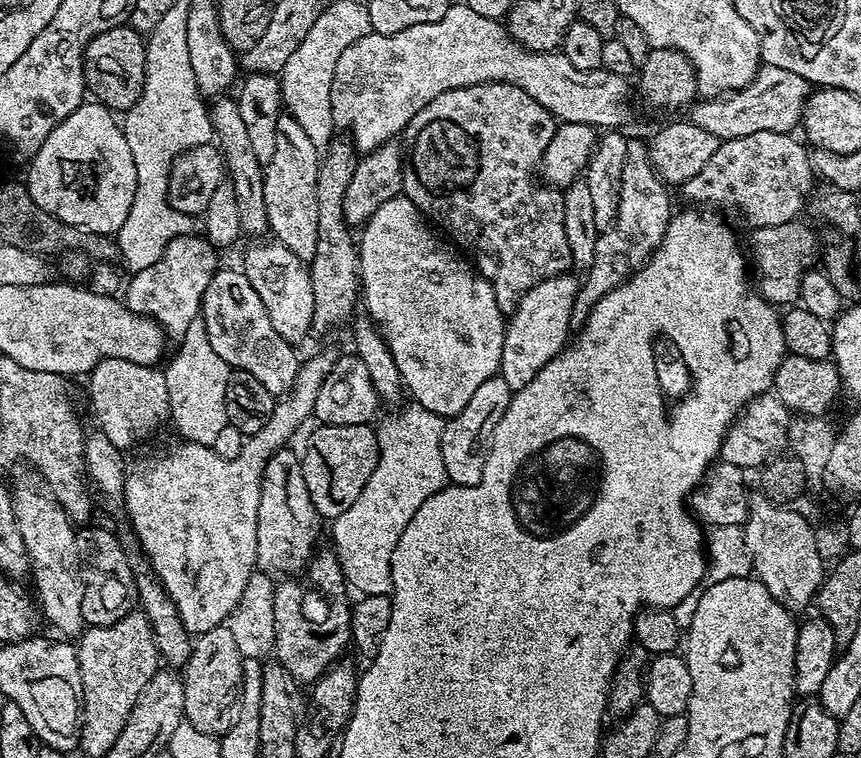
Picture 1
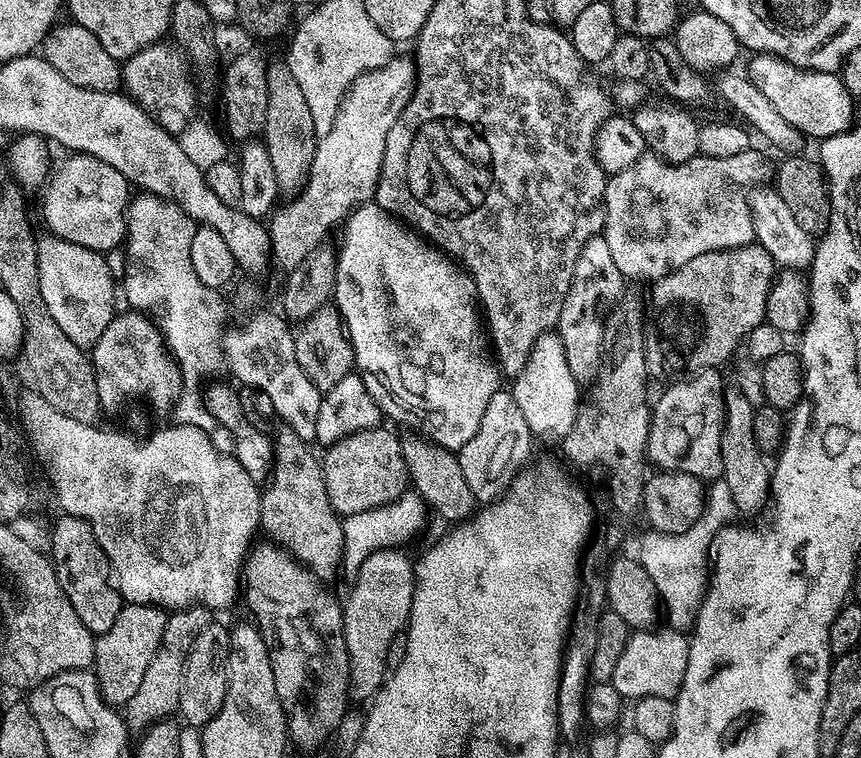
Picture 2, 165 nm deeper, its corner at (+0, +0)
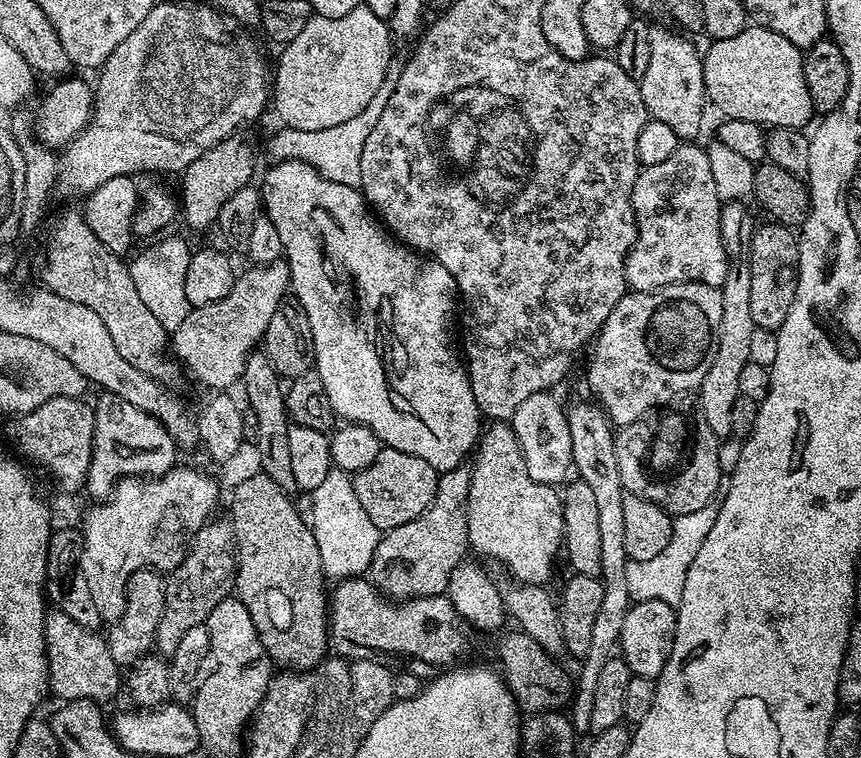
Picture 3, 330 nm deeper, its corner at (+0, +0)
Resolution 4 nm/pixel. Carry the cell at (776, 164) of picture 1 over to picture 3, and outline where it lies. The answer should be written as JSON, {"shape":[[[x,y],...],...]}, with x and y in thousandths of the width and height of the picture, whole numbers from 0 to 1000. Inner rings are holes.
{"shape":[[[791,187],[778,208],[763,214],[761,219],[747,218],[736,240],[734,270],[739,284],[739,323],[725,347],[725,365],[735,385],[763,385],[765,380],[792,372],[815,372],[830,380],[836,380],[841,373],[848,339],[841,327],[836,297],[839,265],[822,202],[811,191],[808,187]]]}

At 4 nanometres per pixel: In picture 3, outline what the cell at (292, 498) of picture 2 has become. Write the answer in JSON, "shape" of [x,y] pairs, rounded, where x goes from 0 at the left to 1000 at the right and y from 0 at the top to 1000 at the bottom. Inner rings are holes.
{"shape":[[[294,462],[286,472],[281,508],[283,507],[283,522],[288,526],[287,542],[293,544],[295,551],[300,551],[297,563],[300,575],[295,584],[295,592],[302,600],[300,617],[314,631],[318,631],[323,641],[328,641],[331,646],[339,646],[344,644],[344,636],[337,620],[337,573],[334,571],[337,550],[330,529],[332,517],[328,507],[325,512],[325,505],[328,497],[321,491],[307,464]]]}

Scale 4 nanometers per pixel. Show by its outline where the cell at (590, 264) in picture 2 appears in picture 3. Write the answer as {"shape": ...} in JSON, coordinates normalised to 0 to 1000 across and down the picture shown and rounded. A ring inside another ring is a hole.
{"shape":[[[674,528],[670,530],[670,533],[660,533],[657,542],[660,546],[660,561],[662,562],[662,575],[663,575],[663,594],[664,594],[664,609],[666,609],[666,619],[668,620],[668,624],[672,628],[672,632],[681,636],[681,639],[685,642],[685,646],[690,650],[690,662],[693,664],[693,672],[695,672],[695,699],[696,699],[696,715],[699,720],[698,724],[698,732],[699,732],[699,741],[697,743],[697,761],[700,768],[700,786],[699,786],[699,796],[698,796],[698,803],[695,805],[695,811],[692,817],[690,818],[690,827],[689,827],[689,840],[685,844],[685,854],[682,858],[682,863],[675,869],[674,876],[676,876],[674,881],[674,887],[670,892],[667,900],[667,909],[666,909],[666,917],[663,920],[662,925],[662,935],[664,934],[664,939],[662,938],[662,949],[664,953],[666,959],[668,960],[668,964],[674,968],[678,968],[683,966],[683,960],[685,958],[685,946],[688,937],[690,937],[690,914],[691,914],[691,906],[695,905],[695,893],[696,893],[696,885],[699,884],[700,879],[703,879],[704,873],[706,872],[707,867],[712,864],[712,860],[714,859],[714,855],[717,854],[717,850],[719,848],[719,842],[721,839],[722,834],[722,822],[724,817],[727,815],[727,810],[729,809],[729,803],[732,803],[734,798],[734,790],[732,778],[728,777],[728,761],[727,761],[727,747],[729,745],[729,732],[727,731],[727,694],[724,690],[724,666],[722,666],[722,657],[725,653],[727,653],[727,639],[725,635],[725,617],[724,613],[720,613],[718,609],[718,602],[717,602],[717,591],[715,591],[715,573],[712,565],[712,561],[708,558],[706,547],[702,545],[702,540],[697,537],[696,532],[686,530],[688,533],[682,533],[681,529]]]}

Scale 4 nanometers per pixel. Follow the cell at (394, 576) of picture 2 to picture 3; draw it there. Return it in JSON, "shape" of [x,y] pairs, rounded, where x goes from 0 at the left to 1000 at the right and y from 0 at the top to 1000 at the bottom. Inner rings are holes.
{"shape":[[[544,615],[524,617],[521,623],[510,624],[511,635],[504,662],[485,683],[467,689],[467,694],[449,698],[443,706],[434,726],[432,744],[426,759],[432,770],[447,788],[460,794],[480,792],[482,786],[515,786],[521,780],[525,759],[532,745],[540,743],[539,734],[546,728],[542,699],[542,649],[546,646],[548,619]]]}

